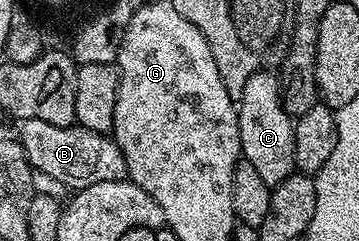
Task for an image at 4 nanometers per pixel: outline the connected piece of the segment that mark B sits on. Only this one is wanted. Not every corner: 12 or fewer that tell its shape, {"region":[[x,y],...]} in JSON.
{"region":[[29,119],[18,128],[32,170],[68,190],[127,177],[106,133]]}

